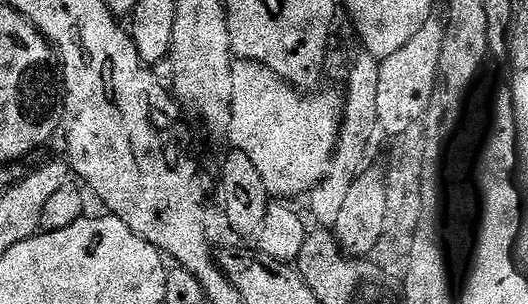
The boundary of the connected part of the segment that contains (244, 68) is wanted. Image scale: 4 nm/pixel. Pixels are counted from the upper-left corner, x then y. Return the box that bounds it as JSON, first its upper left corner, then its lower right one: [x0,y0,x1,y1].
[228,58,343,201]

